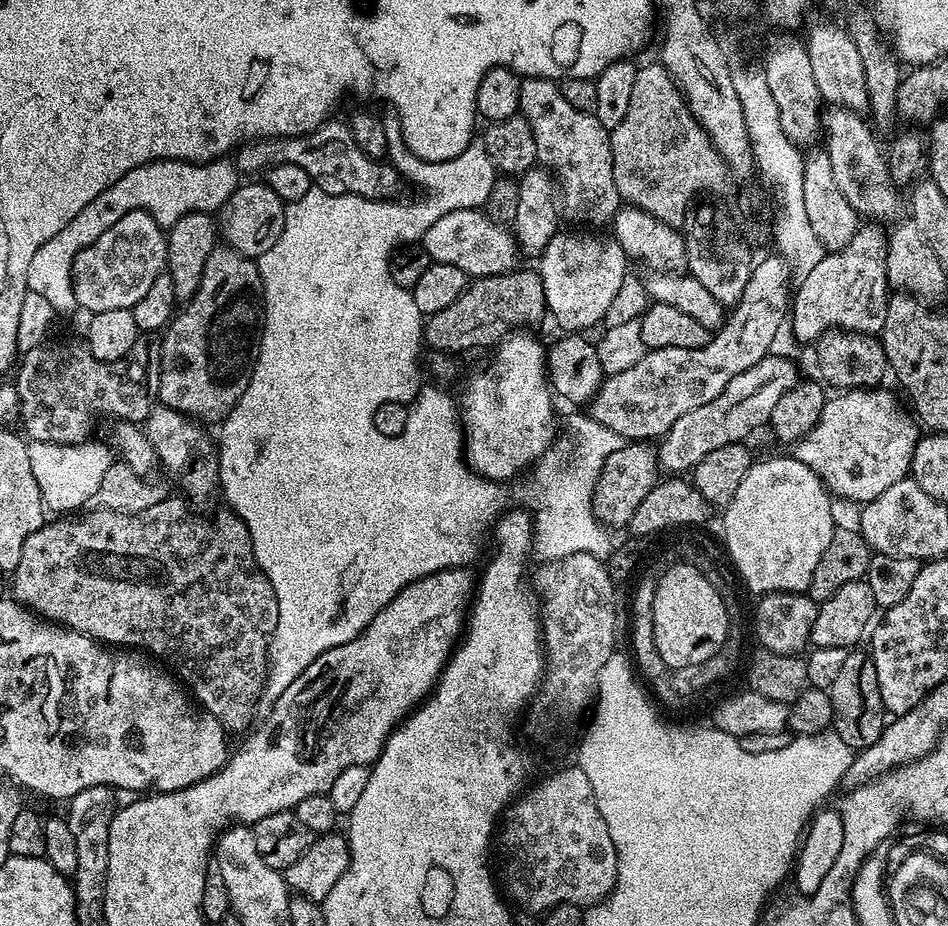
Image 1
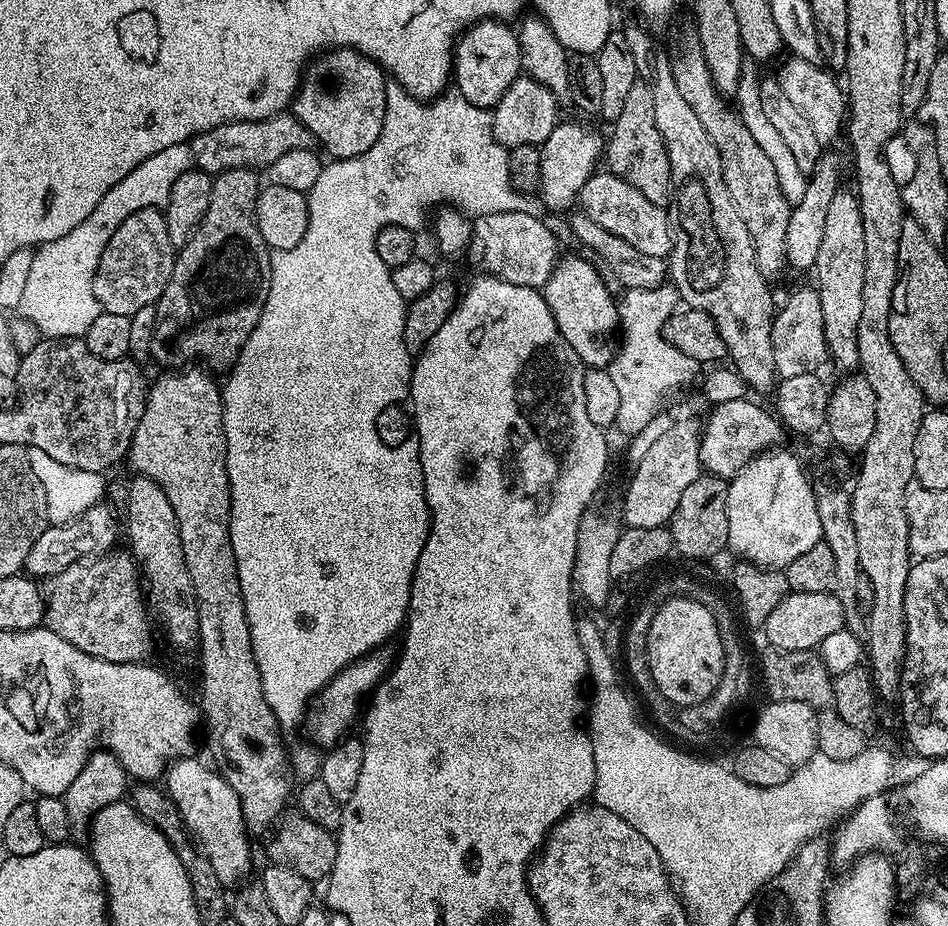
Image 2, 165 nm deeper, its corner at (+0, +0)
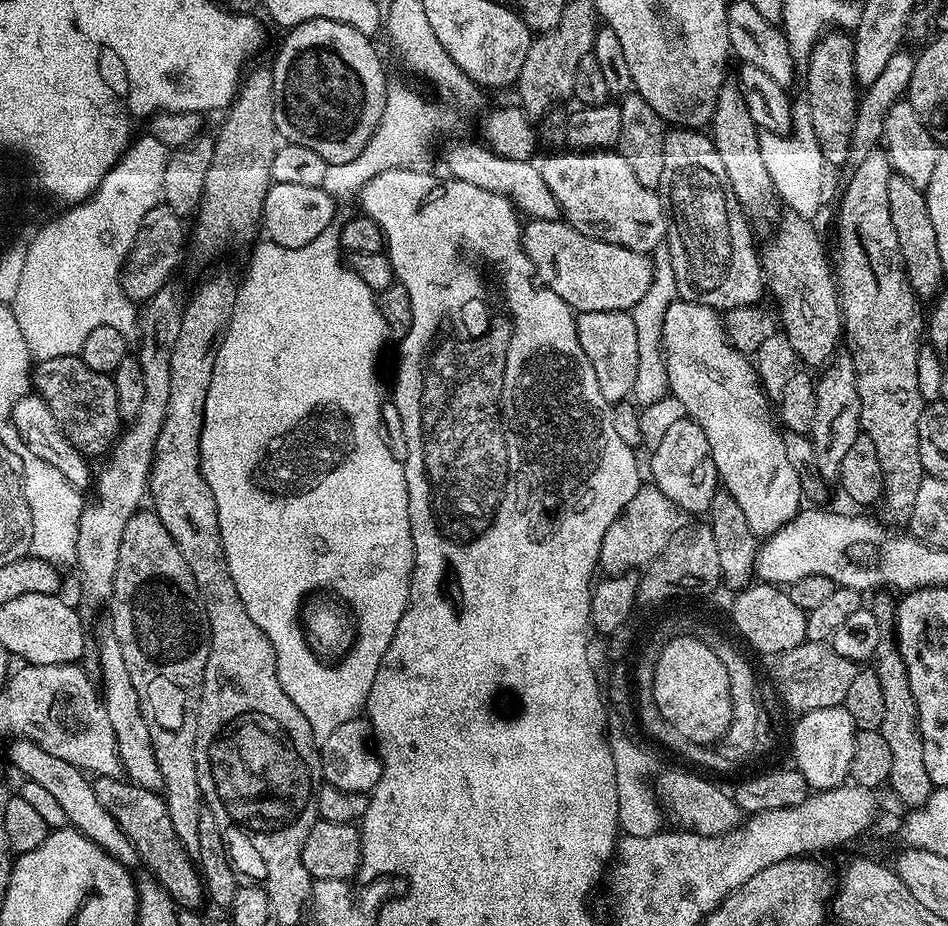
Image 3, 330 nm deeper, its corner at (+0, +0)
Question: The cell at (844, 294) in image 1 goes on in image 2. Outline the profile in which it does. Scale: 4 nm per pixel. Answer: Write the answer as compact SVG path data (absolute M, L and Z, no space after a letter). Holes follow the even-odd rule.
M815 287L800 288L784 305L780 304L772 322L770 341L773 343L774 366L780 380L794 378L797 374L819 373L824 360L829 359L820 295Z

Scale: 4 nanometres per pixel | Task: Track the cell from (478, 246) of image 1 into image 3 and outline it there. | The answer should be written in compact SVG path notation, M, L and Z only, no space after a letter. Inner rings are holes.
M529 219L522 228L524 253L530 258L539 283L554 290L577 313L631 310L648 291L653 261L643 252L626 250L571 228L563 219Z

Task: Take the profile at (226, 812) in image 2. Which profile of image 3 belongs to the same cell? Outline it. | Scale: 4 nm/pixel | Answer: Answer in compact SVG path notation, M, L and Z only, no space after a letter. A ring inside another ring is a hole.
M105 631L105 636L100 640L100 678L104 682L102 684L102 695L104 698L104 705L106 706L106 714L110 714L110 726L114 726L114 738L118 742L118 752L120 754L120 766L127 779L133 784L137 784L139 788L151 788L153 790L161 787L162 781L160 778L160 771L158 770L158 758L154 758L154 746L150 740L150 730L146 730L146 718L142 718L142 702L138 702L138 690L134 690L134 681L130 678L130 670L126 667L126 662L122 659L122 646L118 646L118 638L112 631Z

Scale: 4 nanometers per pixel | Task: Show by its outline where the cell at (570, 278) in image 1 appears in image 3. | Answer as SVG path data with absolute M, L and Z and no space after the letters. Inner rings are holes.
M631 311L582 312L576 316L576 329L578 342L582 342L590 366L594 366L594 378L598 378L602 398L612 406L627 401L633 395L638 369L638 335Z

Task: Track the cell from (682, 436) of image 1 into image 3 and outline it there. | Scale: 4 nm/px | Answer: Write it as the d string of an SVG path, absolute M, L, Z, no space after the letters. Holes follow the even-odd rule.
M641 486L638 494L630 498L622 514L610 522L602 538L599 571L604 571L608 576L619 576L629 570L643 569L654 558L658 558L662 550L666 550L666 542L670 542L678 527L676 516L676 505L670 502L670 498L666 498L666 494L662 494L662 490L654 486Z

